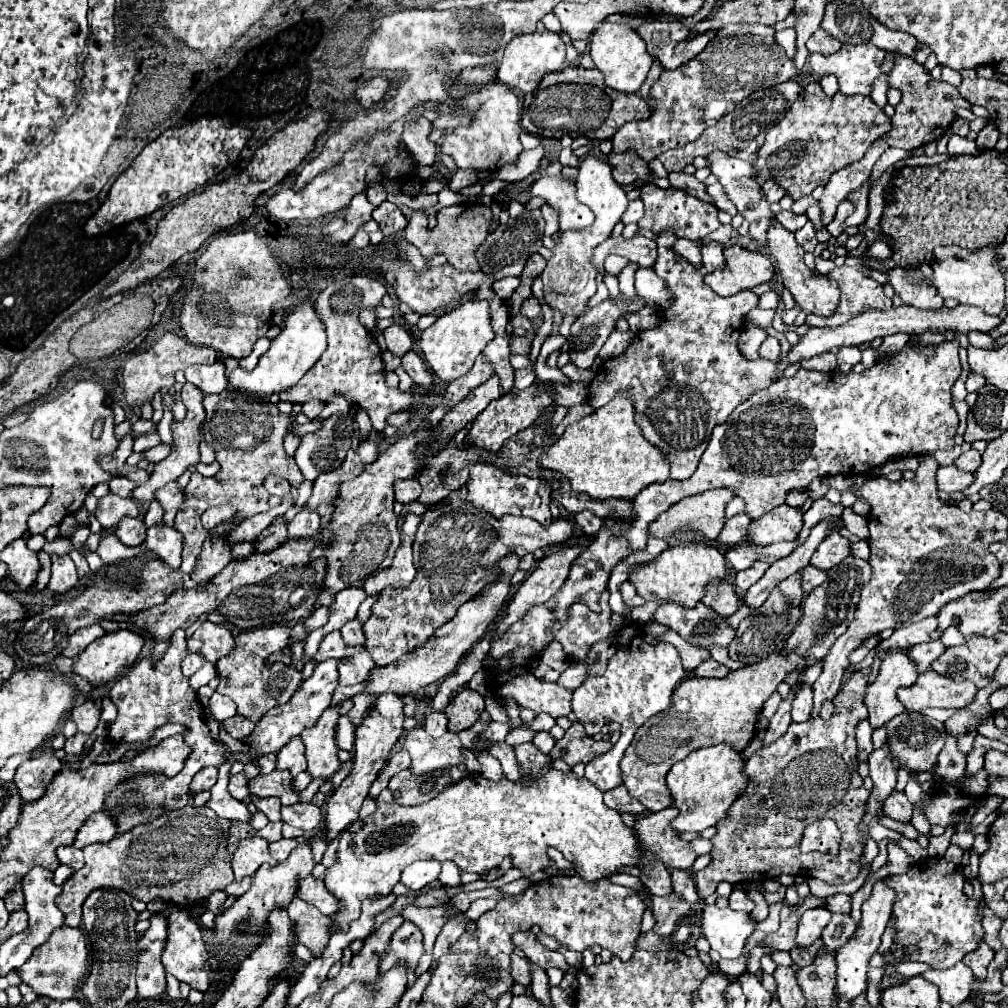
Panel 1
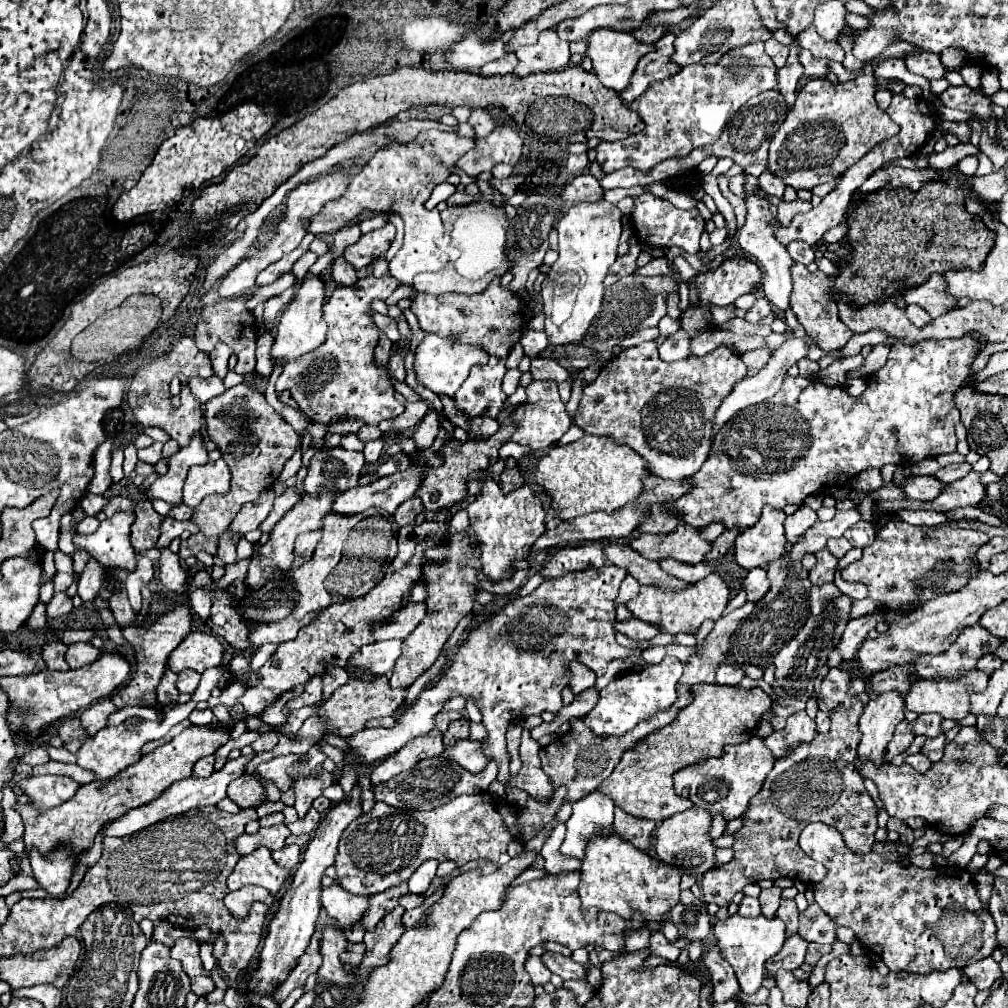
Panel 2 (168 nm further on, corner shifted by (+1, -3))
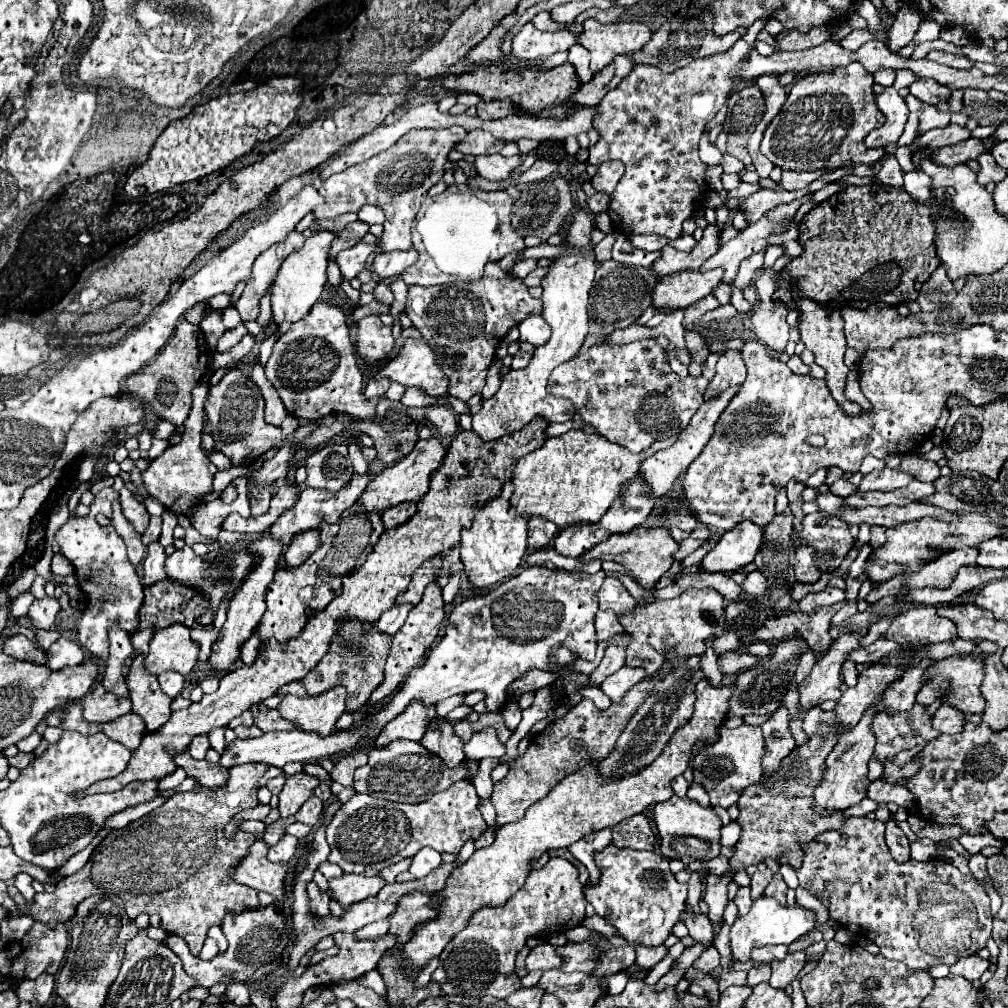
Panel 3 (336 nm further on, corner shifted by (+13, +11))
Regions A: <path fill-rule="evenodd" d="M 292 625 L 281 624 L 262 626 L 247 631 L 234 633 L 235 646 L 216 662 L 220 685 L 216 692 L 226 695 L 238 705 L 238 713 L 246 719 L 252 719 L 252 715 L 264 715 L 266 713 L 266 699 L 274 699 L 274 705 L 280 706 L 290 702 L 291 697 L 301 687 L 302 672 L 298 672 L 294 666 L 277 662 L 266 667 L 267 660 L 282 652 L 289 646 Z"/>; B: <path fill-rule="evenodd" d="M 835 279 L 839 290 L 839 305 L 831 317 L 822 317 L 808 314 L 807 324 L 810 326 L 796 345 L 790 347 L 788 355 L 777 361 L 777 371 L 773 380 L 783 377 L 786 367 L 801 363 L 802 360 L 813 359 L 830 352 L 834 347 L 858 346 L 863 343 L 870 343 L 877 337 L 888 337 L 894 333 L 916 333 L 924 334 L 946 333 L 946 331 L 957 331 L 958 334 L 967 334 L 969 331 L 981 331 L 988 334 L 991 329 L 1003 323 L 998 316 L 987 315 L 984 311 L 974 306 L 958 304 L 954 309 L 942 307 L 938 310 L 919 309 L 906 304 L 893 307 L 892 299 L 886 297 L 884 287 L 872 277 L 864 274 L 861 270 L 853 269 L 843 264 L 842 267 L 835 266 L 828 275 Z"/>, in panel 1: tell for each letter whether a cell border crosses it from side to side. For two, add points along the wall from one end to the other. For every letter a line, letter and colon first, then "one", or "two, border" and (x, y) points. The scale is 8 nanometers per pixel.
A: one
B: two, border (892, 307), (879, 309), (866, 306), (859, 314), (836, 326), (810, 327)

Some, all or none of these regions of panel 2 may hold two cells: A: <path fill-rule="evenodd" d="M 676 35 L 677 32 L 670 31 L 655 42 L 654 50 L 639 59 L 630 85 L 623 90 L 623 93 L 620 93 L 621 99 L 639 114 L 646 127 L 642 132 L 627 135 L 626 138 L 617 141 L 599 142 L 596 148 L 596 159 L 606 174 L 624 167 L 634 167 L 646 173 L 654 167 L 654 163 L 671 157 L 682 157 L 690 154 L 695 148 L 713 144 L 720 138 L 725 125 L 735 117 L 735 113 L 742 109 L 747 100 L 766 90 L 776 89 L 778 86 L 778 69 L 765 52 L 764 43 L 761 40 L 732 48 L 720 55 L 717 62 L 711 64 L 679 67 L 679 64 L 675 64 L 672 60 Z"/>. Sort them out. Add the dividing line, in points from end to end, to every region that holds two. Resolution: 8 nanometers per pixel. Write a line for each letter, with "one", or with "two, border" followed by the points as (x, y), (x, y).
A: two, border (681, 67), (673, 75), (661, 81), (653, 81), (645, 91), (628, 104)

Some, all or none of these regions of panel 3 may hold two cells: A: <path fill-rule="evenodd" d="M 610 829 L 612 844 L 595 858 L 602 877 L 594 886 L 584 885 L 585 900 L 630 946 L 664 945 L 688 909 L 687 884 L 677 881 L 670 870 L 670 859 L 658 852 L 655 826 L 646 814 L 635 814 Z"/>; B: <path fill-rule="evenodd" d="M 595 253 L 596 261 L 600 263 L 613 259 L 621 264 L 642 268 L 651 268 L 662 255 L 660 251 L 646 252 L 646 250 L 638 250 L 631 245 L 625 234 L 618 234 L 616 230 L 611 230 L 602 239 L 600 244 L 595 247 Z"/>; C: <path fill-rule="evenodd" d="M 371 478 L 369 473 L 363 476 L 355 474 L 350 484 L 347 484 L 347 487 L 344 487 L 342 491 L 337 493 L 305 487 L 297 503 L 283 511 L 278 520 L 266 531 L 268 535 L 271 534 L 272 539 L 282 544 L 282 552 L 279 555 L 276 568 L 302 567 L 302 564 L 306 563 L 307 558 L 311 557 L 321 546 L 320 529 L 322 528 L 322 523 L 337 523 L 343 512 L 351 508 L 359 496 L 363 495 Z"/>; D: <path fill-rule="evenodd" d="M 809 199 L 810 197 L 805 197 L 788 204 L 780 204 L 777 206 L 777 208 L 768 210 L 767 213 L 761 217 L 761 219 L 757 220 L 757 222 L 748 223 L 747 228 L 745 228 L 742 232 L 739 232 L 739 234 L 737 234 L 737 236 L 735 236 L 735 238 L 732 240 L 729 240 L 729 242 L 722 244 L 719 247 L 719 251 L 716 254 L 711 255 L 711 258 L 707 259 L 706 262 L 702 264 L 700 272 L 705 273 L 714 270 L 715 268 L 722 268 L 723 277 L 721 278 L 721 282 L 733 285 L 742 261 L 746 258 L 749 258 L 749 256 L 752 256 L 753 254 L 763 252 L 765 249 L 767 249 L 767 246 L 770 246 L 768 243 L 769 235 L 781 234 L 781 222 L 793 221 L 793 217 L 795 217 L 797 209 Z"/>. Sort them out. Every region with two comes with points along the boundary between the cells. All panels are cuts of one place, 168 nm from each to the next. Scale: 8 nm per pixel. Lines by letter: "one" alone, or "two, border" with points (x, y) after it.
A: two, border (612, 842), (619, 848), (656, 850)
B: two, border (618, 234), (611, 246), (612, 258)
C: two, border (319, 530), (308, 529), (293, 539), (284, 555), (288, 566)
D: one

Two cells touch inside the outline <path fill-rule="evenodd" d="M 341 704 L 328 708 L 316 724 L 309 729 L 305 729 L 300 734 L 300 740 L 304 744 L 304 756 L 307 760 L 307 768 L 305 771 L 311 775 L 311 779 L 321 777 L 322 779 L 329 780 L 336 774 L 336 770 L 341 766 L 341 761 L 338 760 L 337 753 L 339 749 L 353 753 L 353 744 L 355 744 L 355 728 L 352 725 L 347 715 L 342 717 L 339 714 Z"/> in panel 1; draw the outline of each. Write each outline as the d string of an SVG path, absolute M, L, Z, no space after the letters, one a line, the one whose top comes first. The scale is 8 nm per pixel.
M341 704L328 708L316 724L305 729L300 734L300 740L304 744L304 756L307 760L305 771L311 775L311 779L321 777L329 780L336 774L341 766L337 753L339 748L335 740L335 728L339 718Z
M347 715L339 718L335 728L335 740L338 748L353 753L355 744L355 728Z

